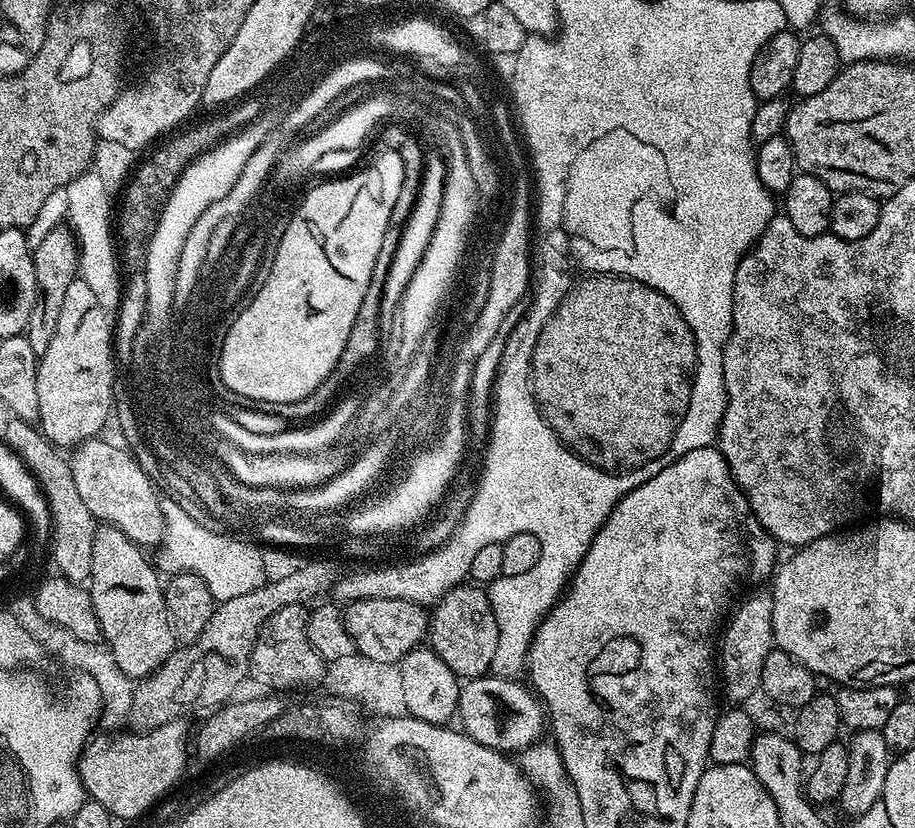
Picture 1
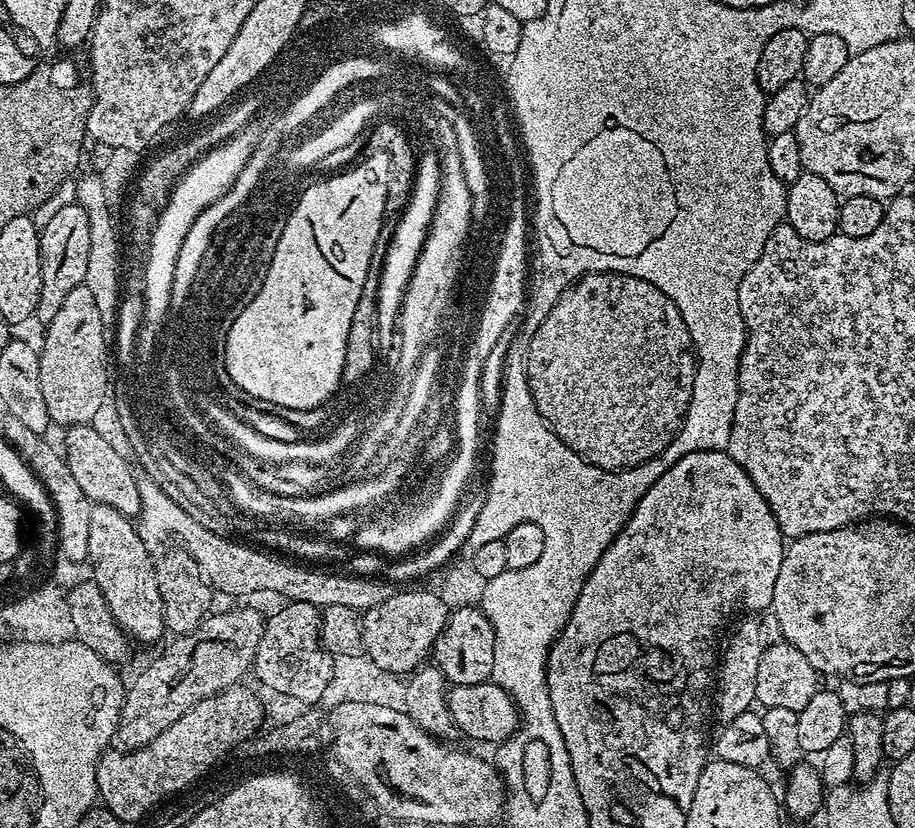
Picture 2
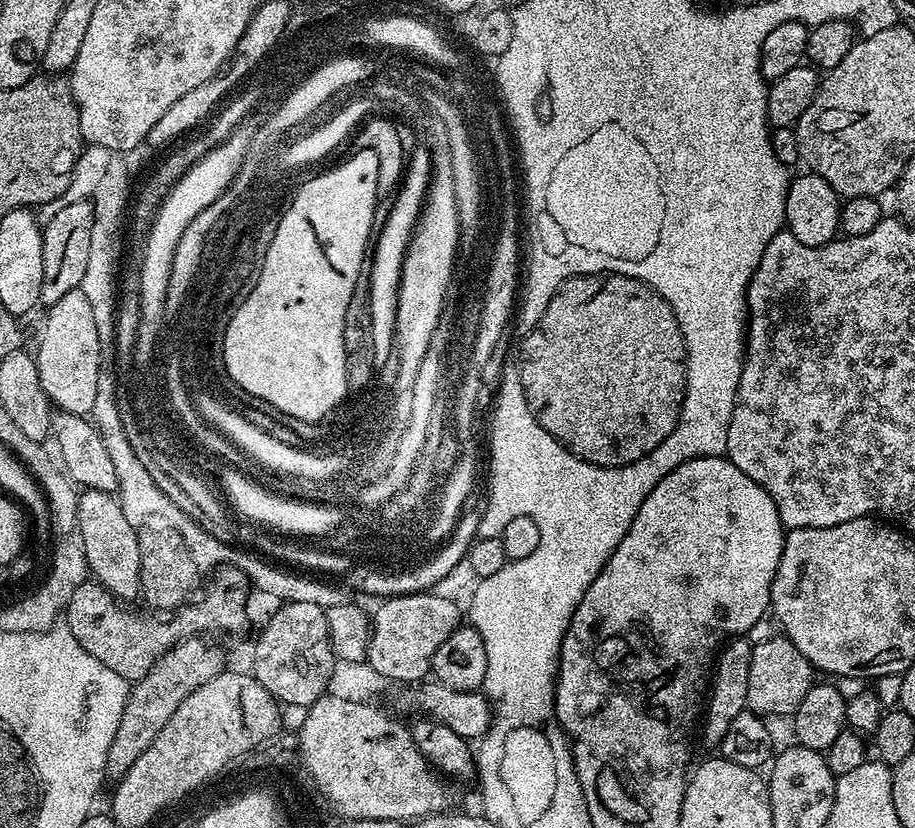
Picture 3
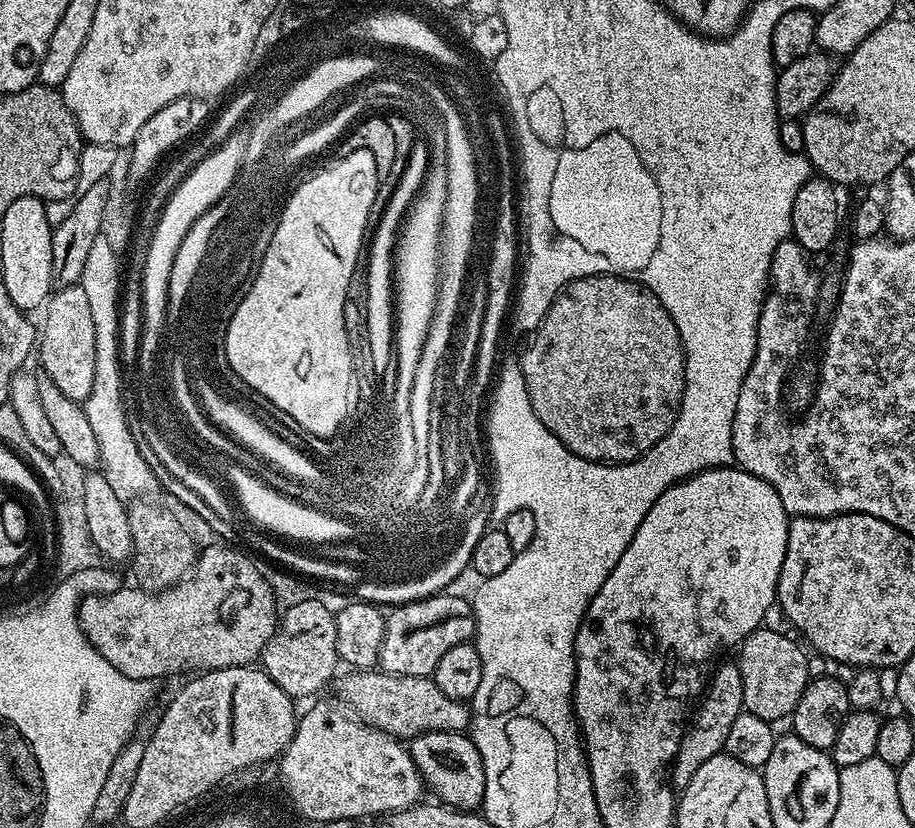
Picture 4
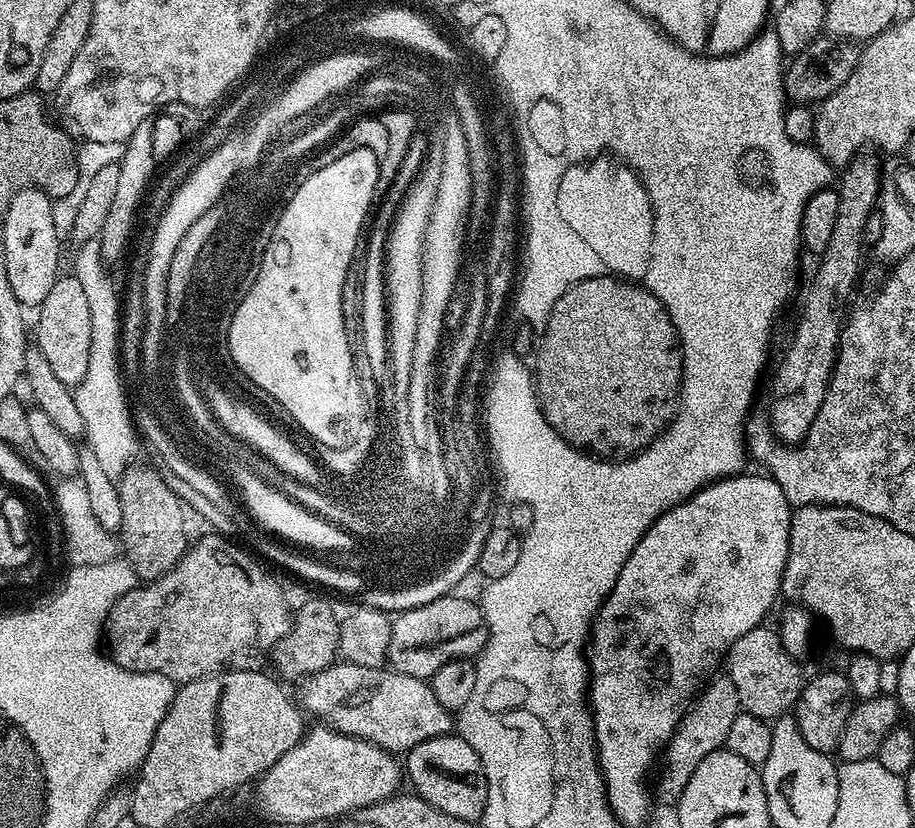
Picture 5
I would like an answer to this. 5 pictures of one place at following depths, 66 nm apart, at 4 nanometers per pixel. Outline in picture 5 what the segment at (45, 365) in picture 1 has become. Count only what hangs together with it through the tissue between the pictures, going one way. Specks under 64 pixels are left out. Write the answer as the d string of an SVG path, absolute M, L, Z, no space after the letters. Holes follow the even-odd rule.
M74 274L57 278L35 316L35 347L46 356L60 382L67 386L80 384L86 378L86 362L90 362L90 301L82 291L78 278Z

